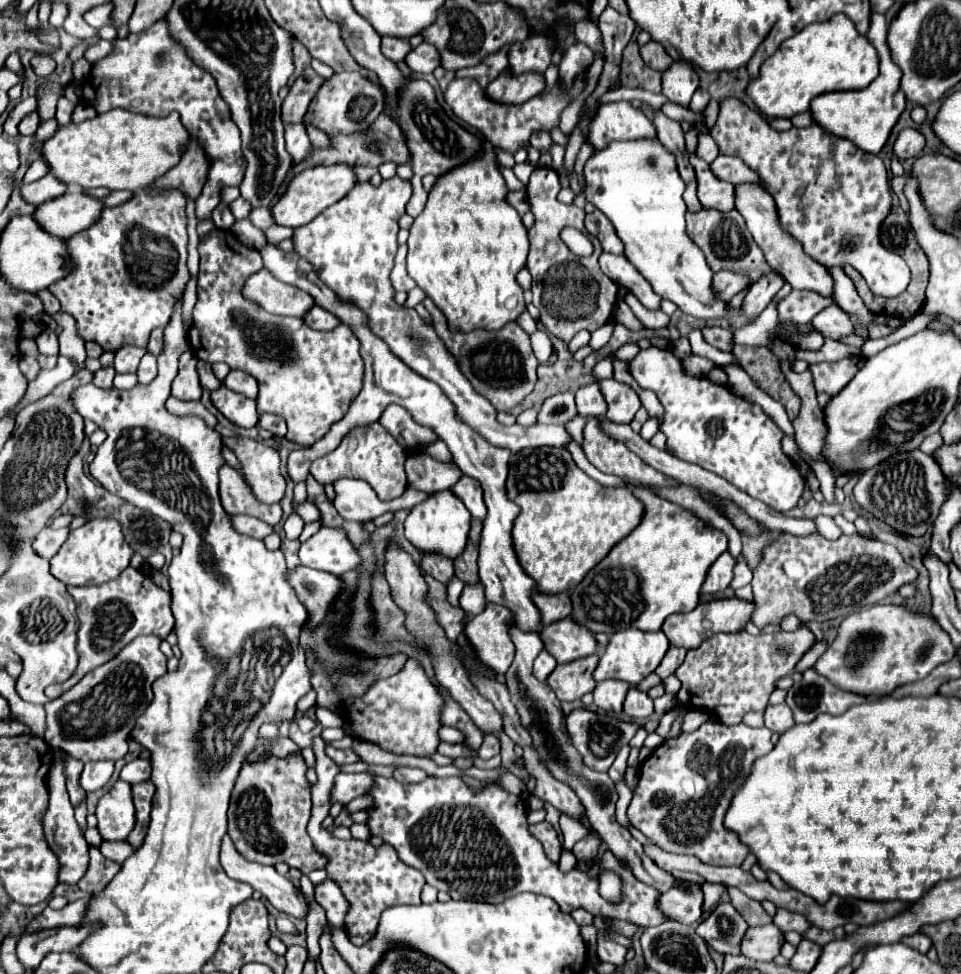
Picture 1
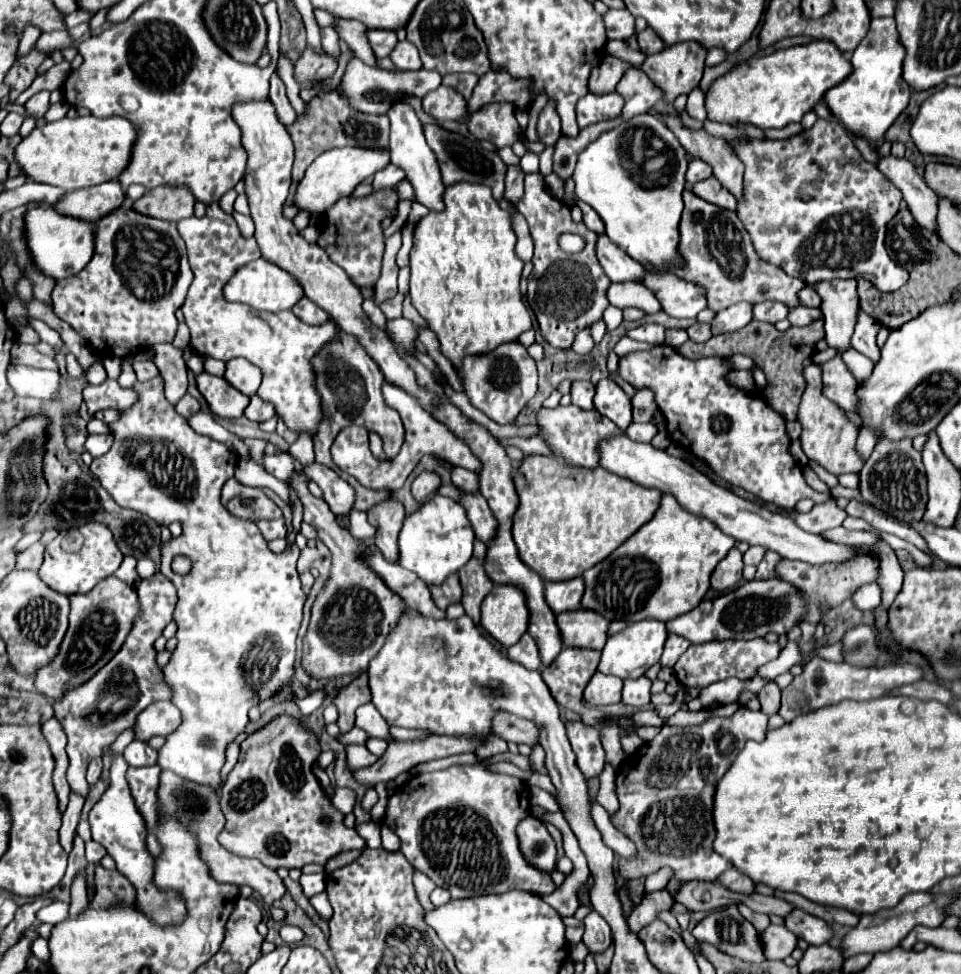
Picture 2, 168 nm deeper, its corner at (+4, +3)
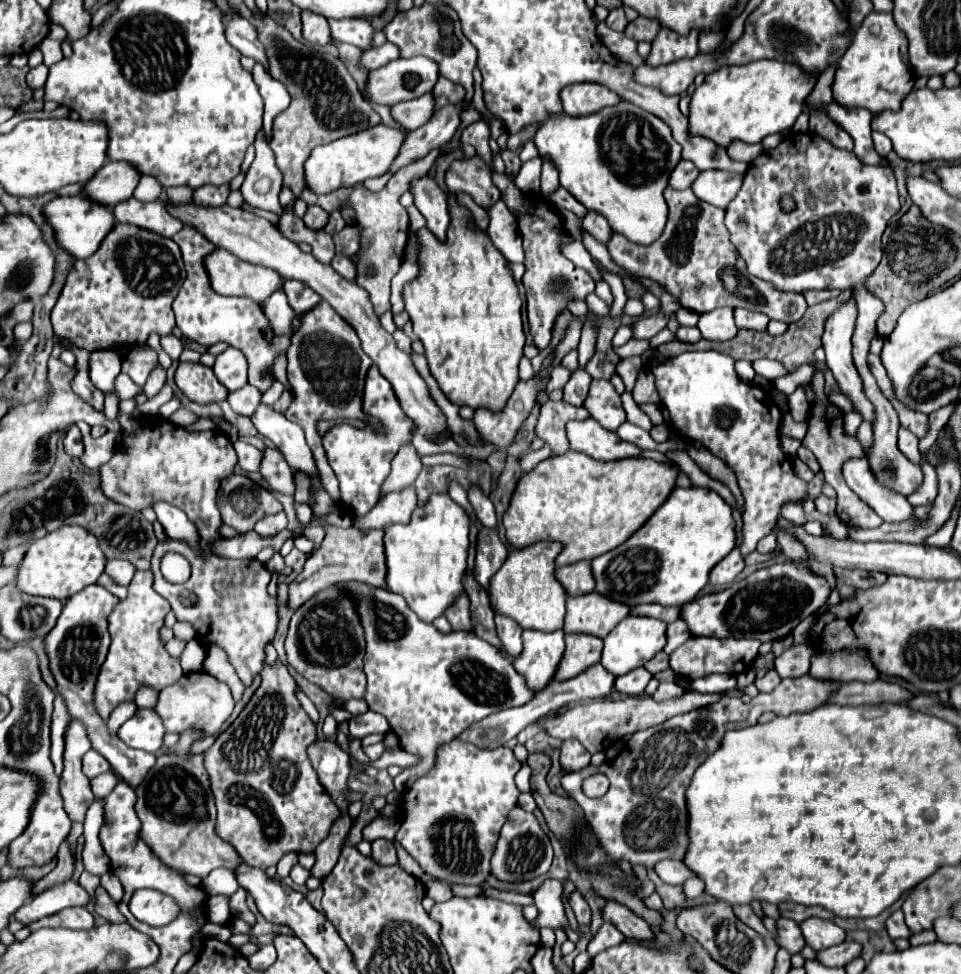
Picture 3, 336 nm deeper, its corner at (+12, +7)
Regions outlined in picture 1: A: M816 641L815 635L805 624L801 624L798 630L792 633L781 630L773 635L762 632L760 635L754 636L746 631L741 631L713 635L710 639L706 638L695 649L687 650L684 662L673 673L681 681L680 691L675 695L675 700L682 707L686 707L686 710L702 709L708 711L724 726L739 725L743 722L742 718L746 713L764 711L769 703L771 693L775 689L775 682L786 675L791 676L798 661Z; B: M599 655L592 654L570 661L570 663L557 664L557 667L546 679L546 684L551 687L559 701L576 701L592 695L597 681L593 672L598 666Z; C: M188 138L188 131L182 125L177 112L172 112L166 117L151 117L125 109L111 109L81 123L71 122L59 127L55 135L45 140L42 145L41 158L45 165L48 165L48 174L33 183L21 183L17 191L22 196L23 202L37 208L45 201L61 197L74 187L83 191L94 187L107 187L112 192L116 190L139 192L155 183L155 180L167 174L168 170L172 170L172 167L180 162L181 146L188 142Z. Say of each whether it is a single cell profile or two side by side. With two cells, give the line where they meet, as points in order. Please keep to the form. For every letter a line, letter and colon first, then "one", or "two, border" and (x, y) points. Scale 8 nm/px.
A: one
B: one
C: two, border (49, 172), (60, 180), (70, 188)

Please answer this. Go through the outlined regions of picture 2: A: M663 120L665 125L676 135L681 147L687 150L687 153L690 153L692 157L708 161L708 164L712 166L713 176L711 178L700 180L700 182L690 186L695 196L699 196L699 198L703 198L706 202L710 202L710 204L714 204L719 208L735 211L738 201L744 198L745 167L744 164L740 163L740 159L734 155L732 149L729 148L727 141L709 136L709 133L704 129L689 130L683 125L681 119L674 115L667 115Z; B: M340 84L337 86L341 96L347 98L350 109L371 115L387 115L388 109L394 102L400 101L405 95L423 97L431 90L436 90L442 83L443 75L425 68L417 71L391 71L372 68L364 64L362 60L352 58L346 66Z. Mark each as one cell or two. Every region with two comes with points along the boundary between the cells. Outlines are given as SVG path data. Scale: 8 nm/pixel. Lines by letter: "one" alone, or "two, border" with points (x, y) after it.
A: two, border (713, 174), (726, 188), (737, 201)
B: one

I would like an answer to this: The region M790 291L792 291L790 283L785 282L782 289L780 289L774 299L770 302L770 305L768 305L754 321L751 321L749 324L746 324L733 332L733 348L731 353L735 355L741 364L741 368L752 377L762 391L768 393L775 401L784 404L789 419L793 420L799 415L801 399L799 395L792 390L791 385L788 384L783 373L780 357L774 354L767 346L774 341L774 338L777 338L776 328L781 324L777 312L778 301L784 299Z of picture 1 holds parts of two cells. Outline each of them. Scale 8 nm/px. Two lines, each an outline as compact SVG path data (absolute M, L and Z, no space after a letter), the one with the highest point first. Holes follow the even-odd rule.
M784 283L782 289L775 295L770 305L756 317L754 321L746 324L733 332L733 345L748 345L749 347L765 347L774 338L777 338L776 328L781 324L778 319L778 301L784 299L792 291L790 283Z
M735 344L731 353L735 355L741 368L752 377L762 391L768 393L775 401L784 404L789 419L796 419L801 408L801 399L788 384L780 357L774 354L768 346L749 347Z

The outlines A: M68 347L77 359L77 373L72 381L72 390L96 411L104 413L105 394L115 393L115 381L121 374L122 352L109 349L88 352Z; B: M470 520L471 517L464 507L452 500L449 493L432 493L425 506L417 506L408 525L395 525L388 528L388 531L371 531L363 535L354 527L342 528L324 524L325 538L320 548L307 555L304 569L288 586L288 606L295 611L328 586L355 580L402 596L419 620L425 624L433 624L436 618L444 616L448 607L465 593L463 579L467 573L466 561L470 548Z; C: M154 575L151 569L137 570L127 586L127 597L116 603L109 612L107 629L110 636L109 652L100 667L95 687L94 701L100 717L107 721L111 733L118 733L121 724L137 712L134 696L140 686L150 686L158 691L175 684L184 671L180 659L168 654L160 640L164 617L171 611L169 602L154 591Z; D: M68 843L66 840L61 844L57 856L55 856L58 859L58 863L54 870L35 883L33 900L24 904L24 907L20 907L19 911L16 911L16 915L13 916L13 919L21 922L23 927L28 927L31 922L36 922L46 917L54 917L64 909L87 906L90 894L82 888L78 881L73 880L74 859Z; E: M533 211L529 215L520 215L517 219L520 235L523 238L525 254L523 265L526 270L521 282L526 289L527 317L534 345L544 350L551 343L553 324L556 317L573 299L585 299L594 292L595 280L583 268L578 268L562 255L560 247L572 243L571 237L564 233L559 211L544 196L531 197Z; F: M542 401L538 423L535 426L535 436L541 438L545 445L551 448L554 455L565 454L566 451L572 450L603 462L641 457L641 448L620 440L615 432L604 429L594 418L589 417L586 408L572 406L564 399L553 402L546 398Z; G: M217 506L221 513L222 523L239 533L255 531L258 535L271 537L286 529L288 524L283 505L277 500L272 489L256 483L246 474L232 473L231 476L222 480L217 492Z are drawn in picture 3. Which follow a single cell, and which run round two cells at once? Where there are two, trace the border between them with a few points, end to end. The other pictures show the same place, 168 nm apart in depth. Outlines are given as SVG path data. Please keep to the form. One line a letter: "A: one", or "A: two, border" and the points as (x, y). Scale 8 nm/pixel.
A: two, border (89, 352), (86, 363), (88, 379), (104, 395)
B: two, border (385, 531), (382, 537), (385, 587)
C: two, border (133, 700), (121, 700), (111, 710), (106, 718), (107, 720)
D: two, border (71, 876), (64, 880), (59, 880), (34, 894)
E: one
F: two, border (589, 417), (571, 419), (564, 426), (569, 449)
G: two, border (283, 511), (266, 515), (254, 526), (254, 530)

